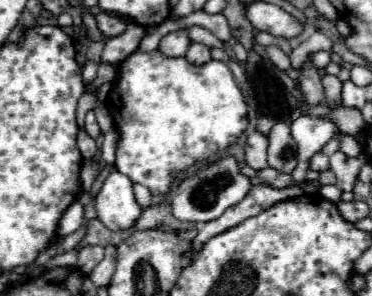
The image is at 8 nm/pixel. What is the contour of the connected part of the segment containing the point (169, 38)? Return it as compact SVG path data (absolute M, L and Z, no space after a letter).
M177 30L177 32L163 36L157 50L167 58L179 58L179 56L185 56L189 44L191 44L191 40L185 36L185 32Z

